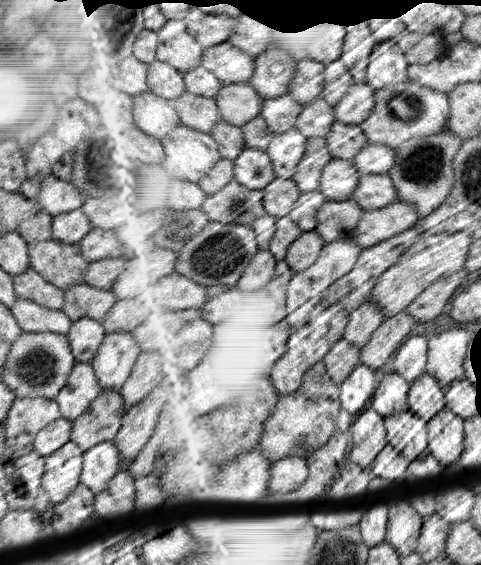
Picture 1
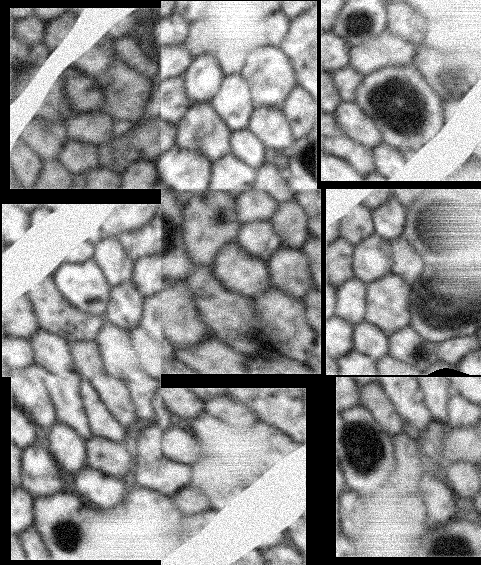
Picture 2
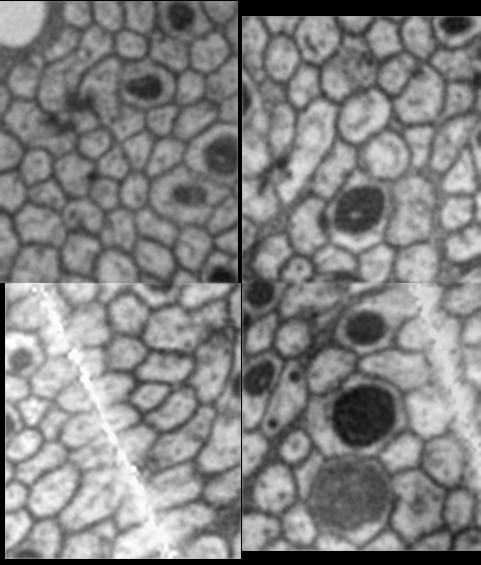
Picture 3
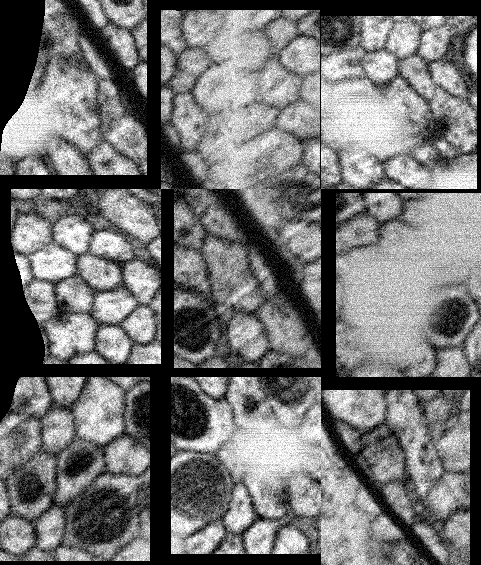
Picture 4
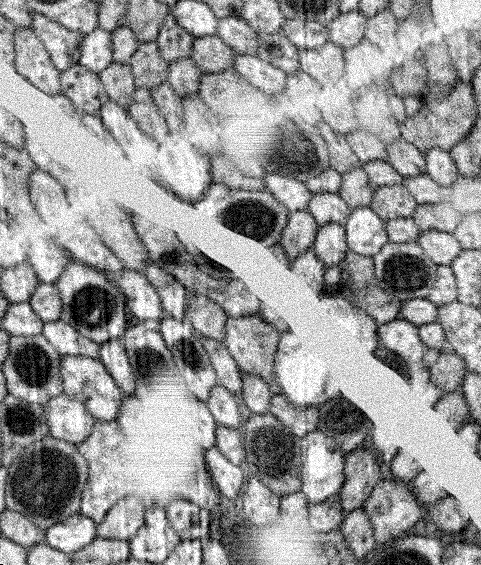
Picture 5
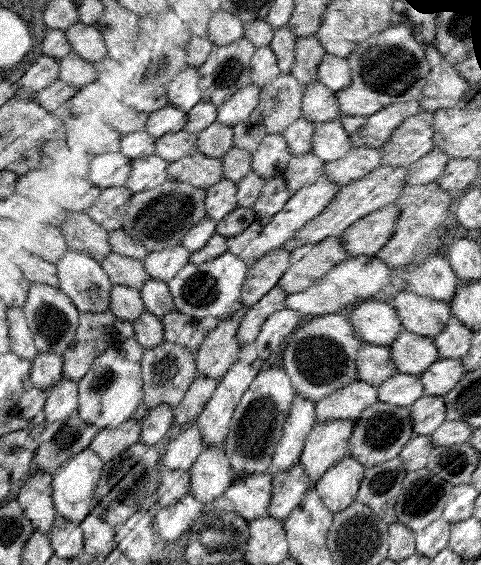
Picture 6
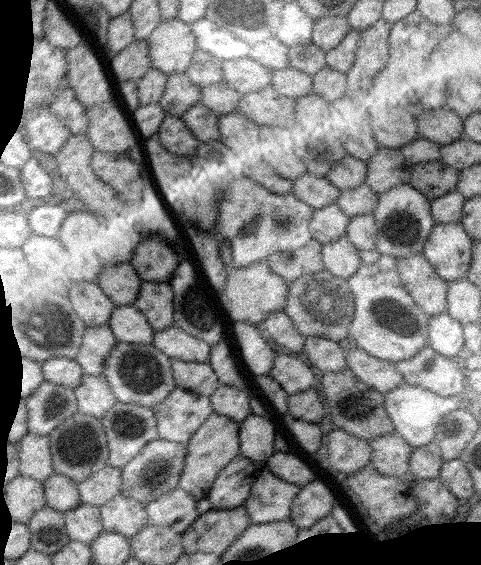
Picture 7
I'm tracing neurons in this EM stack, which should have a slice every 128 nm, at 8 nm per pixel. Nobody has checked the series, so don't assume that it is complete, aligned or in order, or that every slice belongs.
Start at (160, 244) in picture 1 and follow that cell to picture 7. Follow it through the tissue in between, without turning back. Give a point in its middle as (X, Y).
(295, 84)

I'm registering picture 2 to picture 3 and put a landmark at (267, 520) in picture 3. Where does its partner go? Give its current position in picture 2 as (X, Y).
(49, 505)

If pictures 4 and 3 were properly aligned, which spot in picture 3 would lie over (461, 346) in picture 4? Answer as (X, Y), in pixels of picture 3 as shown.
(300, 61)

